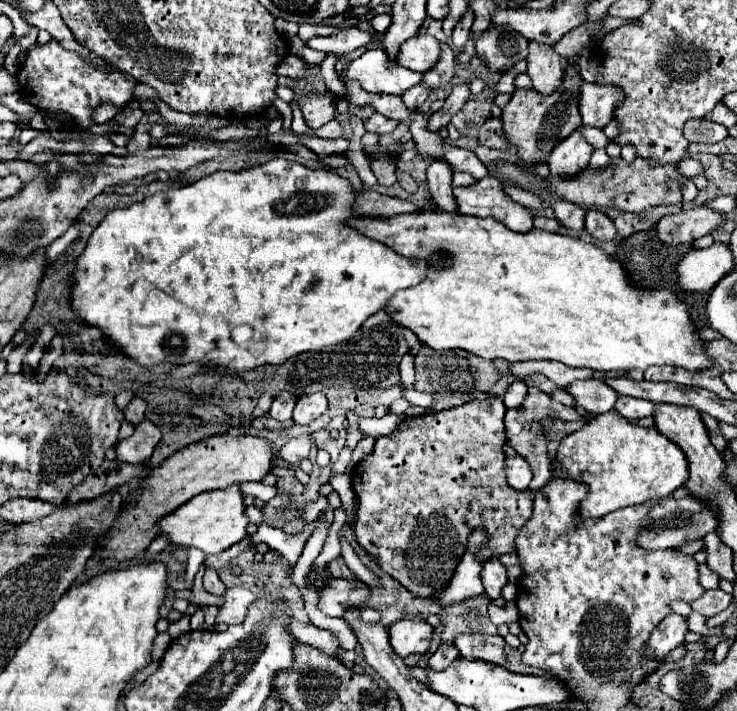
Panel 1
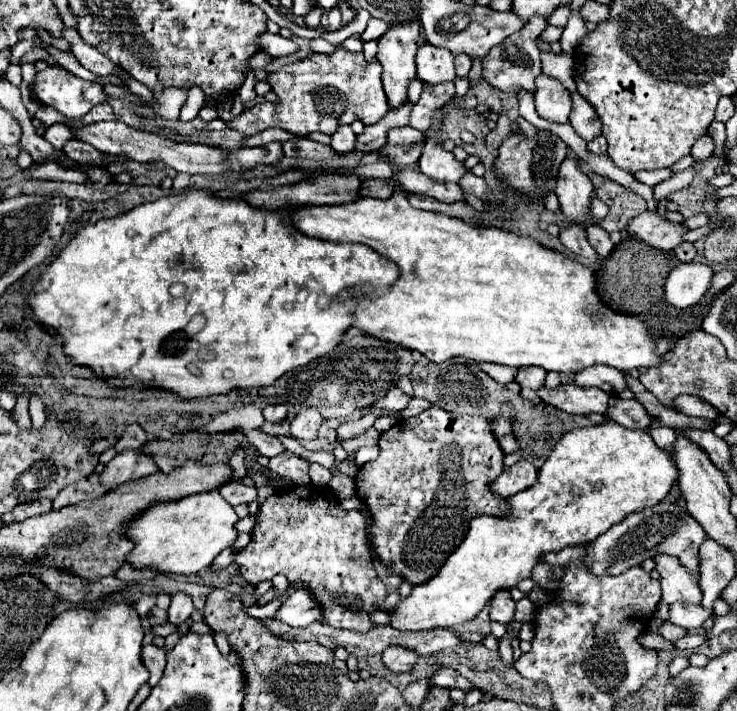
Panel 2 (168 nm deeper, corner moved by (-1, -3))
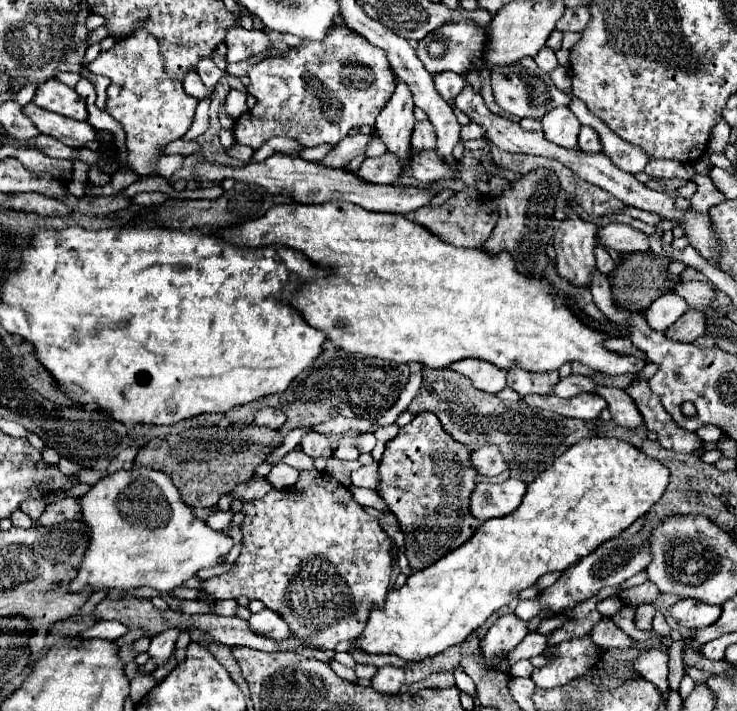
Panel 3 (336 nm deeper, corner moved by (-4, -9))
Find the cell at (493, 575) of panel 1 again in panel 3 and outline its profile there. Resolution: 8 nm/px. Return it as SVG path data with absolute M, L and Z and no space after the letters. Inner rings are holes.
M502 615L480 639L480 653L482 653L484 669L488 671L500 669L500 663L526 637L526 633L528 633L526 621L518 619L516 615Z

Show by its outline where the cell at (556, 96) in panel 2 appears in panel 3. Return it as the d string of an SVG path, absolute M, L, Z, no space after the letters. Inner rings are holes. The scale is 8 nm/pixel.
M556 107L542 117L544 137L560 147L578 149L578 131L580 121L568 107Z

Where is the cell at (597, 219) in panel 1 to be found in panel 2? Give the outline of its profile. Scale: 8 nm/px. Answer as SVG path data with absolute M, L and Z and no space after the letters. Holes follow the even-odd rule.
M591 223L591 225L587 225L585 231L587 231L587 239L589 239L591 247L597 251L597 255L607 257L607 255L613 251L613 241L611 241L609 233L601 229L599 223Z

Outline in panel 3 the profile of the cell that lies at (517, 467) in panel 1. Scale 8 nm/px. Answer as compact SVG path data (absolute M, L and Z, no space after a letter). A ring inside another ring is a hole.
M508 479L504 483L478 483L470 495L470 513L478 521L510 515L522 503L526 483Z

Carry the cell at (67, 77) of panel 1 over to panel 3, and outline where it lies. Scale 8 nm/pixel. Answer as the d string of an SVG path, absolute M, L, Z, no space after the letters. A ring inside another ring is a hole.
M48 79L36 89L36 95L32 99L38 107L54 111L58 115L76 119L76 121L86 121L88 111L84 99L68 85L60 83L58 79Z

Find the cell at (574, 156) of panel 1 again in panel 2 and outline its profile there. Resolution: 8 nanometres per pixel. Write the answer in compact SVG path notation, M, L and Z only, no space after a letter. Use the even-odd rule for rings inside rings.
M565 159L559 167L555 195L559 197L561 211L569 219L569 223L583 223L589 215L593 185L589 177L579 169L577 159Z

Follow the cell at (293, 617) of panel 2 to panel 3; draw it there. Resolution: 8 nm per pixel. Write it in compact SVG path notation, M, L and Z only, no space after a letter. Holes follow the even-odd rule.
M262 609L260 613L252 615L248 619L248 627L256 635L270 637L270 639L276 639L276 641L282 641L282 639L288 639L290 637L288 623L278 613L274 613L270 609Z

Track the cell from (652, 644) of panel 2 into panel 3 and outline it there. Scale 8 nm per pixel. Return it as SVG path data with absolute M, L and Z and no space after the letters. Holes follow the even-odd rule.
M604 617L600 623L596 623L588 635L590 635L592 643L600 649L612 649L612 647L626 649L634 643L634 639L628 637L620 627L616 627L612 623L612 619L608 619L608 617Z

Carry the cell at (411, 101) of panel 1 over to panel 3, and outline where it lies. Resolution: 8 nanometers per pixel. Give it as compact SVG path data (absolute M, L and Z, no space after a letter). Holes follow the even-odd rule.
M354 135L354 137L346 137L342 139L342 143L334 145L332 151L320 161L324 167L332 167L332 169L346 169L346 165L356 157L356 155L364 155L364 149L368 145L370 139L374 139L376 135Z

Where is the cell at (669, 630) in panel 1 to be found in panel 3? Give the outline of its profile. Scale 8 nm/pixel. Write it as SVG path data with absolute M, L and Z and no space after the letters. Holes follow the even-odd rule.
M680 599L676 605L670 607L670 615L674 617L674 621L688 629L712 625L720 617L720 611L720 605L698 603L696 599Z

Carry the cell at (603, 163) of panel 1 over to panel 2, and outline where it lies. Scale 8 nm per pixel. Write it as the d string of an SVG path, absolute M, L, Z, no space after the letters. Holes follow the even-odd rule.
M596 195L591 199L590 210L592 216L599 222L608 214L608 207Z

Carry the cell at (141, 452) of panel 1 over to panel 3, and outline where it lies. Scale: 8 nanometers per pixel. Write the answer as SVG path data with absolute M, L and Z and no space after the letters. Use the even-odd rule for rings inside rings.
M140 467L132 471L116 471L102 477L92 489L80 497L80 521L88 527L88 549L78 567L70 591L82 593L86 587L96 591L130 591L136 587L152 587L162 593L180 587L200 569L214 567L232 549L232 539L222 531L212 531L204 521L192 515L192 509L182 501L174 483L160 471L150 467Z

